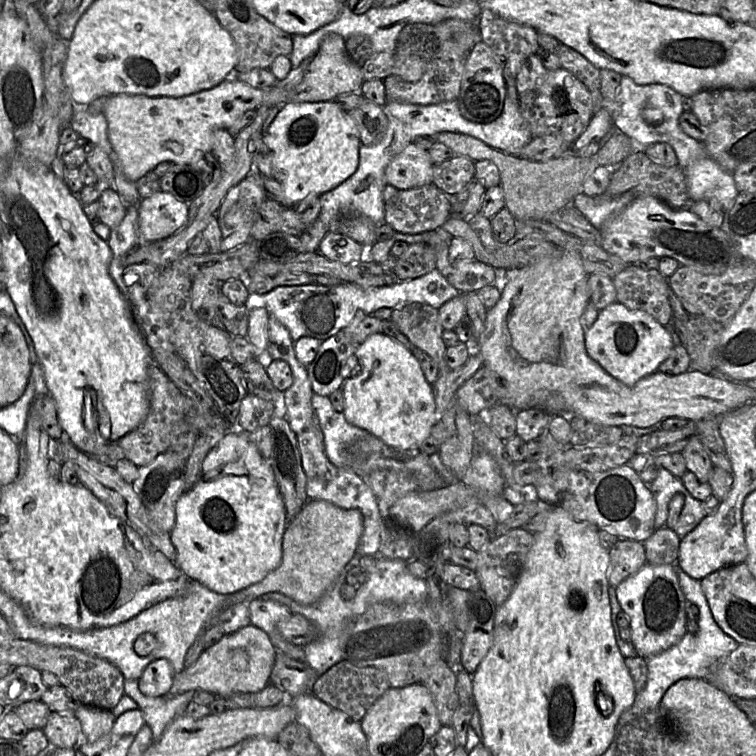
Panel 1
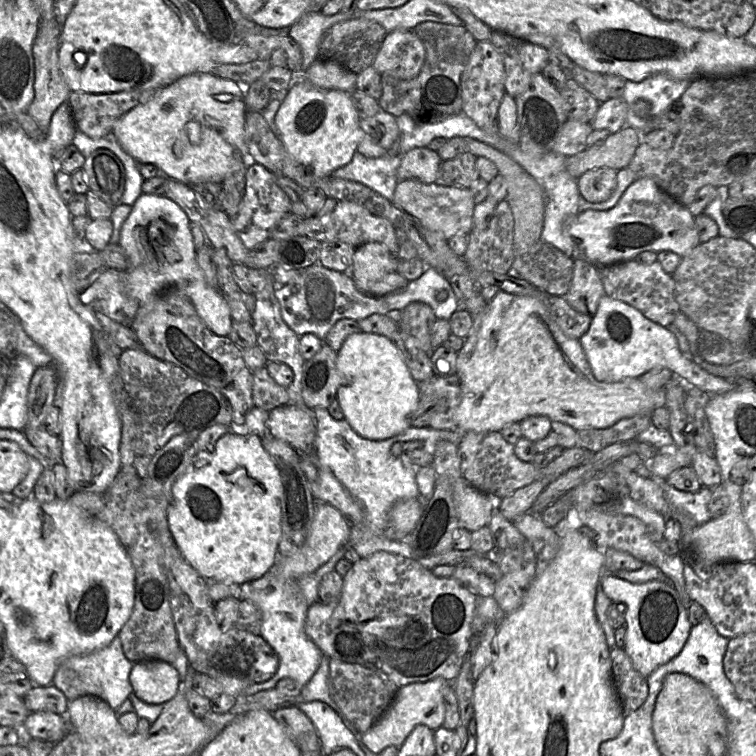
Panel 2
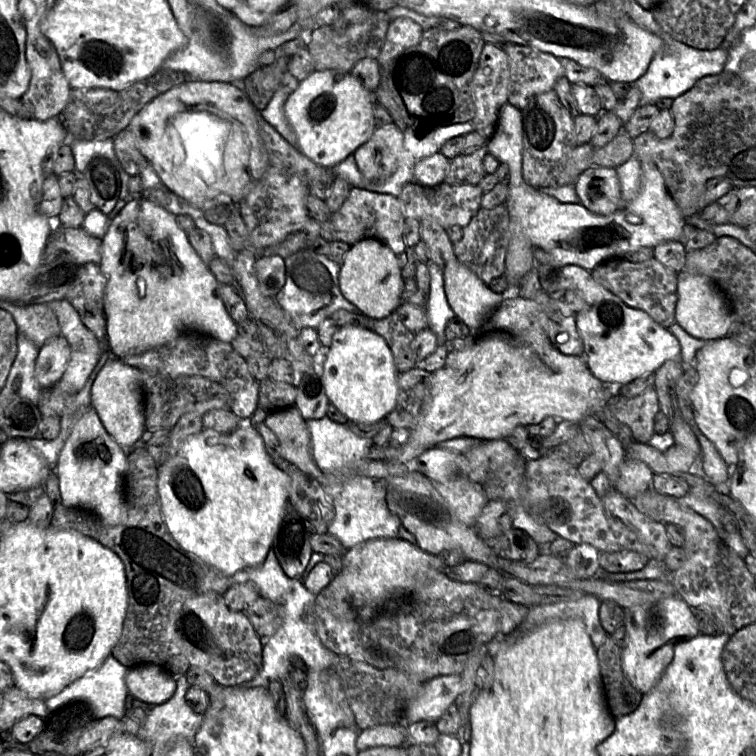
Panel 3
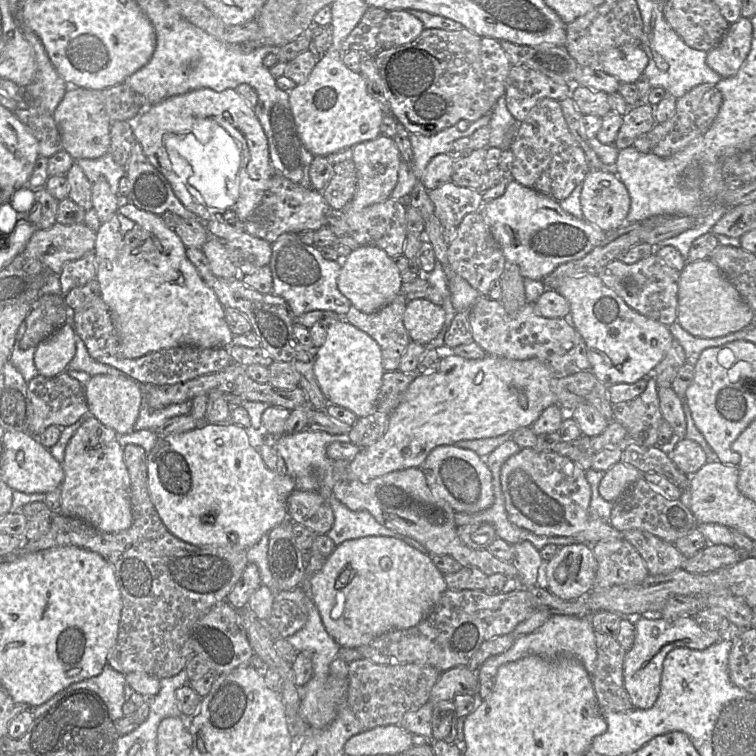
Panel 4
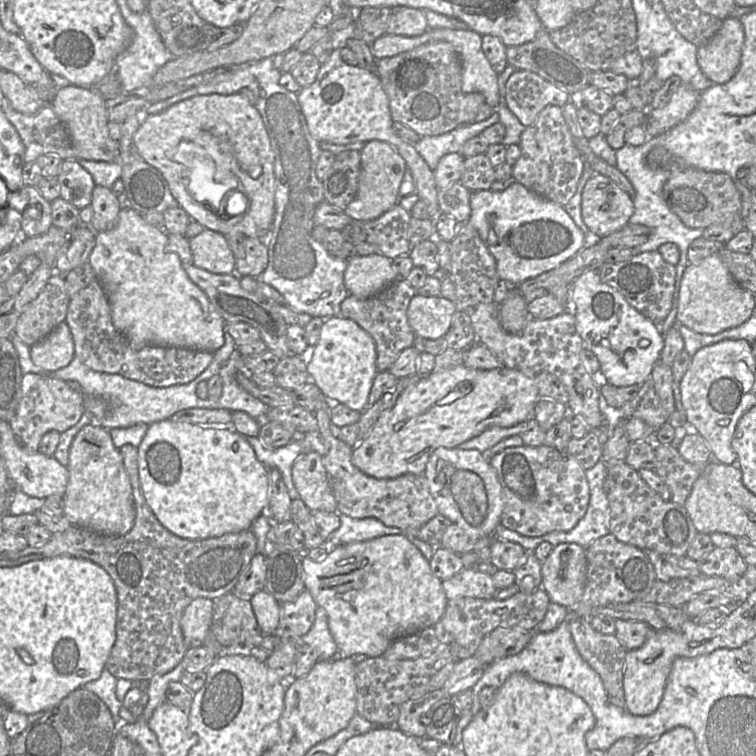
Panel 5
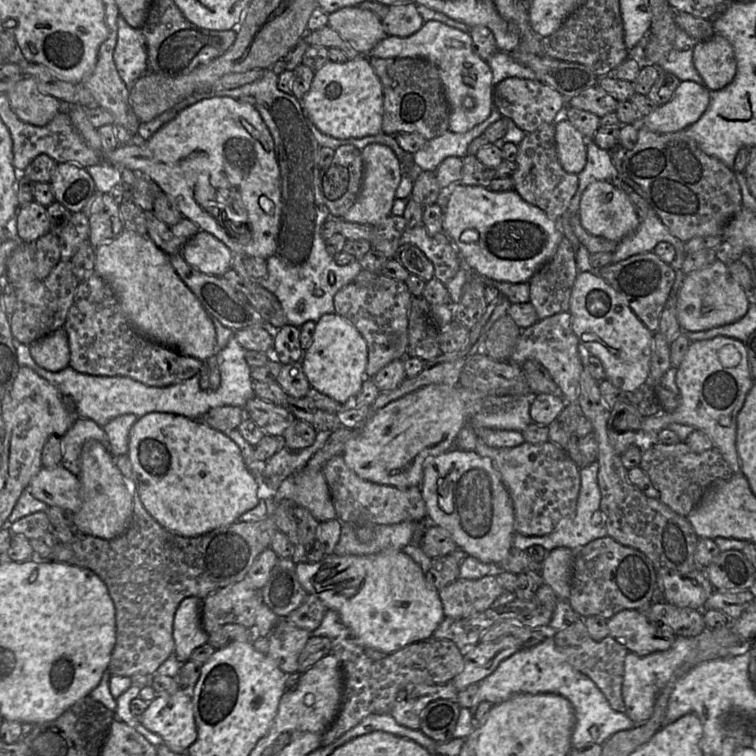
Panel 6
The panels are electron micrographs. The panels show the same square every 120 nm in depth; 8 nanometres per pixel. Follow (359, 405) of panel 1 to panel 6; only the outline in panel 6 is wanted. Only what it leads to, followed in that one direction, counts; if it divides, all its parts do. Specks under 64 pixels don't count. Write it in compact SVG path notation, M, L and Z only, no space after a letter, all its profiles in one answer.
M335 312L324 314L317 321L312 343L301 358L303 372L310 387L341 404L360 392L367 363L368 348L365 339L354 325Z

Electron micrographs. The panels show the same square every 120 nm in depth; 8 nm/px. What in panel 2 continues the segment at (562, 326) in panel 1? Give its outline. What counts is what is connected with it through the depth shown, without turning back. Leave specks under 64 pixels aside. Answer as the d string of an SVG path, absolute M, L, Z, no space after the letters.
M500 290L496 296L487 303L485 309L473 317L473 323L469 335L464 339L462 349L457 352L456 375L461 382L462 400L455 412L457 431L466 433L475 432L500 432L505 426L517 422L520 423L530 416L546 416L551 421L562 422L573 427L575 430L581 429L605 429L613 426L622 419L630 418L642 413L653 413L660 407L665 407L665 388L651 389L642 383L638 378L628 378L620 382L600 382L592 374L591 367L578 339L565 336L557 324L550 309L538 298L531 296L519 296L506 293Z

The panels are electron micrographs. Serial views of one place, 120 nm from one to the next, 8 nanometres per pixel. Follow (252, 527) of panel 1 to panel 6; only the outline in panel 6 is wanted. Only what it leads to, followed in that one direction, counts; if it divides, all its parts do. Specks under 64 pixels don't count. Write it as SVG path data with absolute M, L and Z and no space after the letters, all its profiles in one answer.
M148 413L138 418L131 428L127 455L143 506L163 528L176 535L197 537L231 525L260 501L258 484L248 471L238 445L224 432L211 428L200 419L172 413Z

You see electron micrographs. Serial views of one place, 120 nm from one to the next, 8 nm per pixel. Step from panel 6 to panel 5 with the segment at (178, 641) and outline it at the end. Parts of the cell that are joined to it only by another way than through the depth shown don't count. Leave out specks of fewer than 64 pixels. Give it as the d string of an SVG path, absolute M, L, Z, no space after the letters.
M200 597L184 609L180 625L188 648L203 646L202 643L210 631L213 608L212 599Z

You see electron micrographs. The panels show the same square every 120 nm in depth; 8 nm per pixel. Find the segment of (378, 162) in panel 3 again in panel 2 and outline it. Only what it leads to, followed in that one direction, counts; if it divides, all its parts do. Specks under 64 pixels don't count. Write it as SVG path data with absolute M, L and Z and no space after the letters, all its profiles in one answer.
M380 110L375 116L360 120L363 138L357 152L368 158L387 154L399 136L396 117Z

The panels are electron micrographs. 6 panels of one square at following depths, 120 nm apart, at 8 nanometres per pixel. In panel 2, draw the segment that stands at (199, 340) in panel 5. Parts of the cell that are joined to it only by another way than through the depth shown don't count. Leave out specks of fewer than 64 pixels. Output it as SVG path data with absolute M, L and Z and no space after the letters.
M142 193L122 225L118 245L127 260L126 294L143 306L170 288L186 295L205 325L218 336L228 336L232 327L226 297L211 287L198 266L193 243L191 221L181 207L165 195Z

